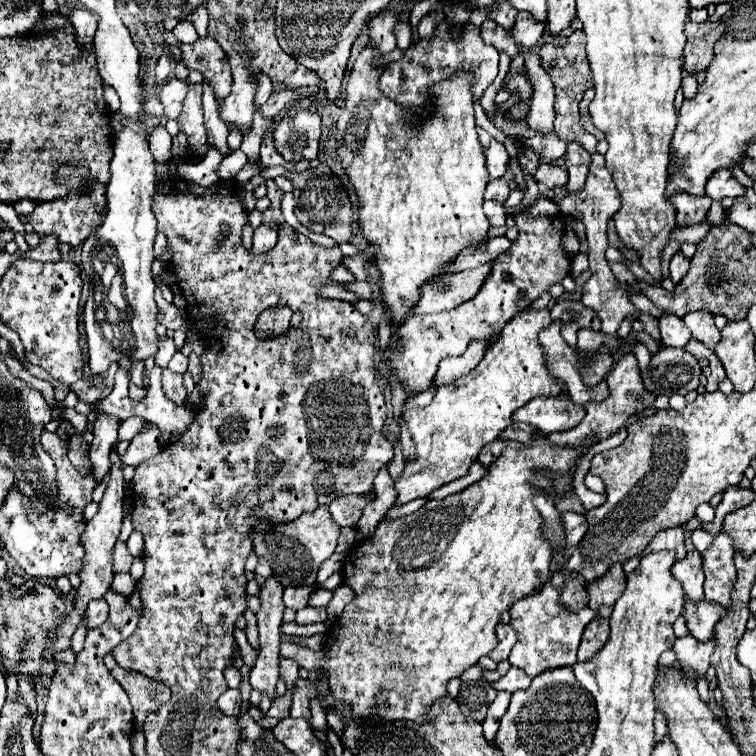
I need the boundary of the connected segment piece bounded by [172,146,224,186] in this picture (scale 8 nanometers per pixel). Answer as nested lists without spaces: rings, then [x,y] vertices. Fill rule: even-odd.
[[[208,146],[208,152],[206,152],[206,158],[200,162],[200,164],[186,164],[186,162],[178,162],[176,168],[172,170],[172,178],[174,176],[180,176],[180,178],[186,178],[186,180],[192,180],[200,186],[212,186],[214,182],[218,182],[218,166],[220,162],[224,160],[224,154],[214,148],[214,146]]]

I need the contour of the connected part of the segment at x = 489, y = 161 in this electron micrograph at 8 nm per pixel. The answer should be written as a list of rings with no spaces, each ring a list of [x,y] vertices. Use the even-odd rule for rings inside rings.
[[[478,126],[478,136],[480,142],[484,146],[484,154],[486,154],[486,166],[490,172],[490,178],[500,178],[504,176],[506,168],[508,168],[508,152],[504,148],[502,142],[498,142],[496,138],[492,138],[484,128]]]

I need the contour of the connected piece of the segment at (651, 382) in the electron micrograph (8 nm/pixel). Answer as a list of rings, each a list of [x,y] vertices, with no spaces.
[[[662,346],[642,374],[646,390],[654,394],[688,394],[698,388],[700,362],[684,348]]]

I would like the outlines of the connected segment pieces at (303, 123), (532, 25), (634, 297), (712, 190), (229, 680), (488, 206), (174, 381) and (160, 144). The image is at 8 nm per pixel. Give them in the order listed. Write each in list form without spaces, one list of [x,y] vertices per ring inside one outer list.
[[[308,110],[286,116],[274,130],[274,146],[284,160],[314,160],[321,140],[321,117]]]
[[[518,12],[516,18],[516,26],[514,26],[514,40],[516,44],[524,44],[524,46],[534,46],[538,42],[538,38],[546,32],[544,24],[538,24],[538,20],[534,20],[534,16],[530,16],[530,12]]]
[[[629,294],[630,301],[638,308],[638,311],[650,313],[655,318],[658,318],[663,313],[658,309],[645,295],[643,294]]]
[[[722,168],[718,172],[714,172],[714,176],[706,182],[706,194],[712,198],[712,200],[722,200],[724,196],[742,196],[746,192],[744,186],[740,186],[736,182],[736,178],[730,174],[730,170]]]
[[[236,666],[226,668],[224,678],[226,678],[226,684],[228,684],[230,688],[238,688],[238,686],[240,686],[240,682],[242,682],[242,674],[240,674],[240,670],[238,670]]]
[[[485,200],[483,210],[486,211],[486,216],[492,226],[504,226],[506,224],[506,212],[504,206],[492,200]]]
[[[164,370],[164,372],[162,372],[162,388],[164,388],[164,394],[166,394],[168,400],[172,400],[172,402],[176,402],[176,404],[184,404],[186,388],[184,388],[184,384],[182,384],[182,374]]]
[[[158,124],[154,132],[150,134],[150,150],[158,162],[168,162],[170,160],[170,148],[172,148],[172,136],[168,130]]]

